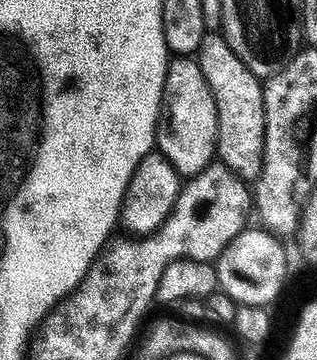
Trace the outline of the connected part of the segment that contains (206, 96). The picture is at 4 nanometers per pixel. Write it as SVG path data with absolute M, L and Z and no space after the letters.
M177 57L172 60L169 64L169 71L165 74L165 98L163 100L164 110L167 112L167 123L169 119L169 132L164 132L163 138L159 143L159 151L160 154L164 155L166 159L172 163L173 168L177 170L177 174L182 177L192 177L202 169L210 166L214 162L215 156L217 155L217 106L215 105L213 94L211 93L211 89L207 85L207 81L203 77L201 73L201 65L200 62L196 58L193 57Z

